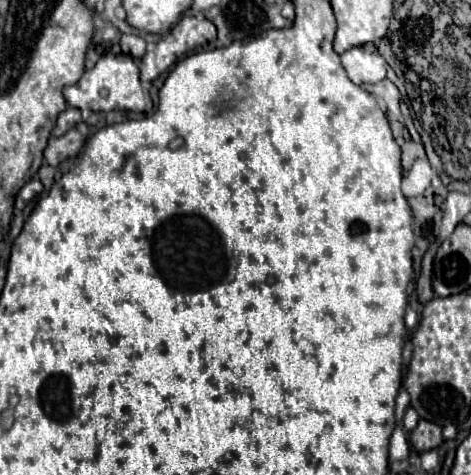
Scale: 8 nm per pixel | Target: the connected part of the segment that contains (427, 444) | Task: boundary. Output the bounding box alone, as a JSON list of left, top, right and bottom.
[409,419,443,453]

